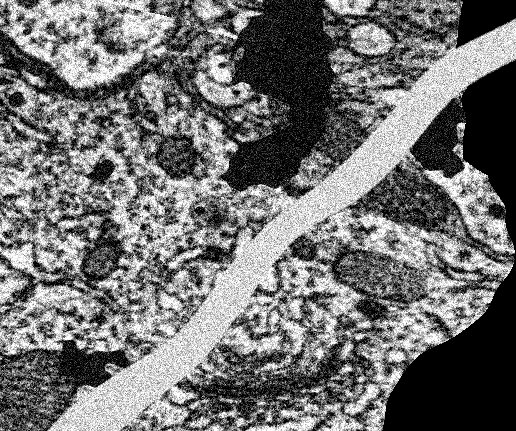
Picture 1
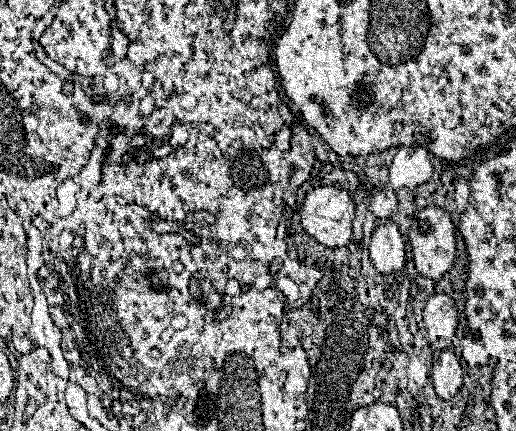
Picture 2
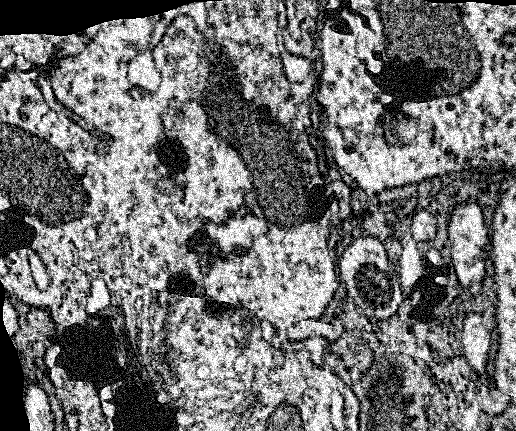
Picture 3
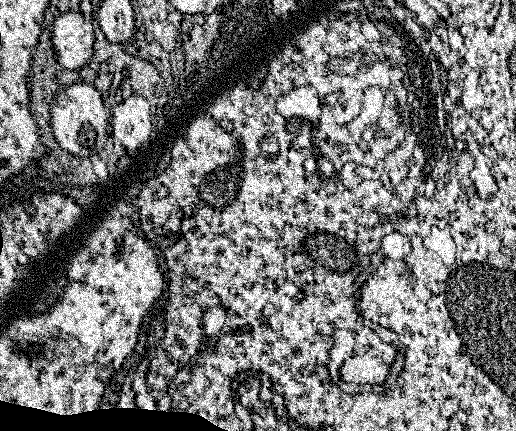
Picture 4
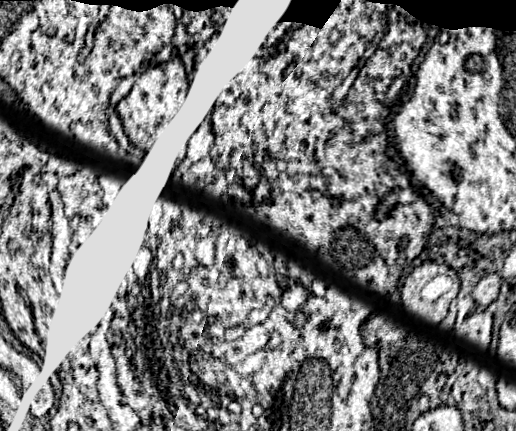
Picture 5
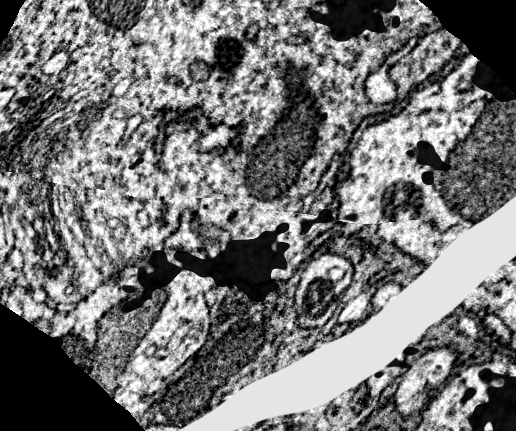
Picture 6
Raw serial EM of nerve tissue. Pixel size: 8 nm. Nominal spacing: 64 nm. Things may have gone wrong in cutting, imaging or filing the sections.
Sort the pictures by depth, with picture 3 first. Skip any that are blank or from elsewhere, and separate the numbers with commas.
3, 6, 2, 5, 1, 4

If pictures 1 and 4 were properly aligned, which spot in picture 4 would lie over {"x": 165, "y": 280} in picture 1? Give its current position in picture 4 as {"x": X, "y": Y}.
{"x": 351, "y": 184}

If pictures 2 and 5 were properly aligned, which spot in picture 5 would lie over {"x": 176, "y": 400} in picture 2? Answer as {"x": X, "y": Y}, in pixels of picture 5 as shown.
{"x": 252, "y": 403}

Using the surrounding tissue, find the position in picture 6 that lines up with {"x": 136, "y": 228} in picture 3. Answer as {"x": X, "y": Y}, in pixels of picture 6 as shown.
{"x": 147, "y": 79}

